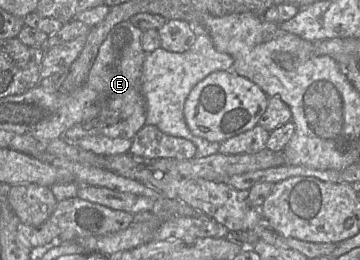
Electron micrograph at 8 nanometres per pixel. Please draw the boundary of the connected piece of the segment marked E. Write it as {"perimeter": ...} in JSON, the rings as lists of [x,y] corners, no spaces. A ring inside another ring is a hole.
{"perimeter":[[[129,21],[117,24],[99,47],[85,85],[98,93],[98,116],[69,128],[63,138],[69,143],[92,135],[132,139],[146,124],[146,102],[141,90],[142,65],[146,56],[141,46],[142,30]]]}

